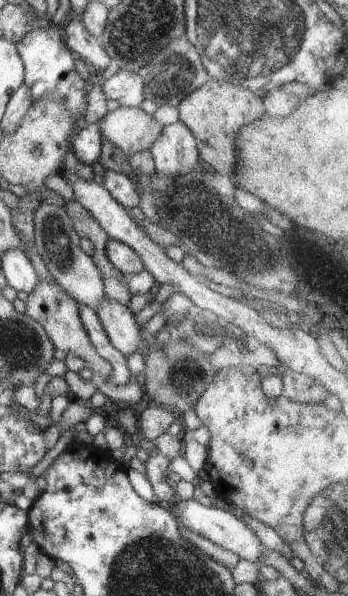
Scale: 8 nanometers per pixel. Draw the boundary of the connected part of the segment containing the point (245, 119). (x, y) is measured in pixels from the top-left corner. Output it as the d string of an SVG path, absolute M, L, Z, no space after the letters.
M209 78L202 87L188 93L176 106L179 119L185 123L194 134L202 164L220 173L233 175L238 163L234 137L240 127L264 116L265 107L258 94L248 91L238 85L218 79Z

